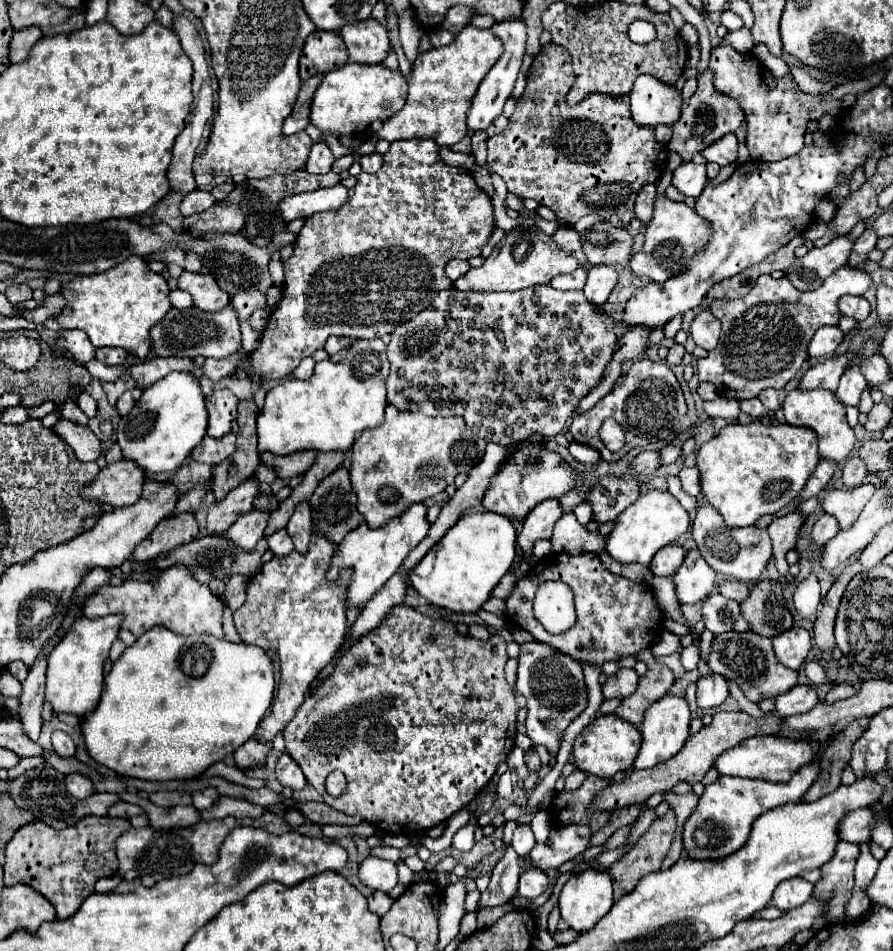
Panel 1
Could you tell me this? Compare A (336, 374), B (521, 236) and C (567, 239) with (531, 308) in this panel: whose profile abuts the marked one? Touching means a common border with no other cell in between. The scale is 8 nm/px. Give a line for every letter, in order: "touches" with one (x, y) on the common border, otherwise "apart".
A: touches (389, 370)
B: touches (498, 291)
C: apart

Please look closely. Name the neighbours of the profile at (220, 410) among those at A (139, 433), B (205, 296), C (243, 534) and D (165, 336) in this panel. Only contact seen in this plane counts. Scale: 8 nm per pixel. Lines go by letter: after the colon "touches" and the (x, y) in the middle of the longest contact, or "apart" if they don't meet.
A: touches (208, 414)
B: apart
C: apart
D: apart

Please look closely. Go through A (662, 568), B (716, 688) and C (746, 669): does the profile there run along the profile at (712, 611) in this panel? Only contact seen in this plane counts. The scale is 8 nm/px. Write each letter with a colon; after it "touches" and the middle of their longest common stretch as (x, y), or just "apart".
A: apart
B: apart
C: touches (724, 632)

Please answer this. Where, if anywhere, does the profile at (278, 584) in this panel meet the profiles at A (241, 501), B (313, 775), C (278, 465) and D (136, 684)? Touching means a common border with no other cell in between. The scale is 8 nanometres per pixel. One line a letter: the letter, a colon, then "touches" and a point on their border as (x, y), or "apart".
A: apart
B: touches (298, 708)
C: apart
D: touches (270, 704)

